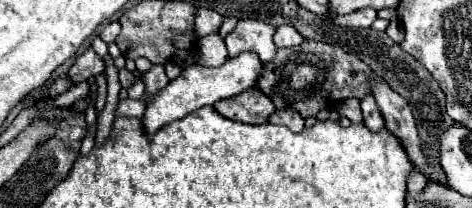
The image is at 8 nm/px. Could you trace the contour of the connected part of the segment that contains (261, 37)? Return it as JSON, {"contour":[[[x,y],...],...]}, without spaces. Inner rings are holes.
{"contour":[[[240,20],[236,28],[224,38],[228,48],[228,58],[238,56],[240,52],[254,52],[262,60],[262,64],[268,64],[276,56],[274,36],[276,28],[262,22],[262,20]]]}

